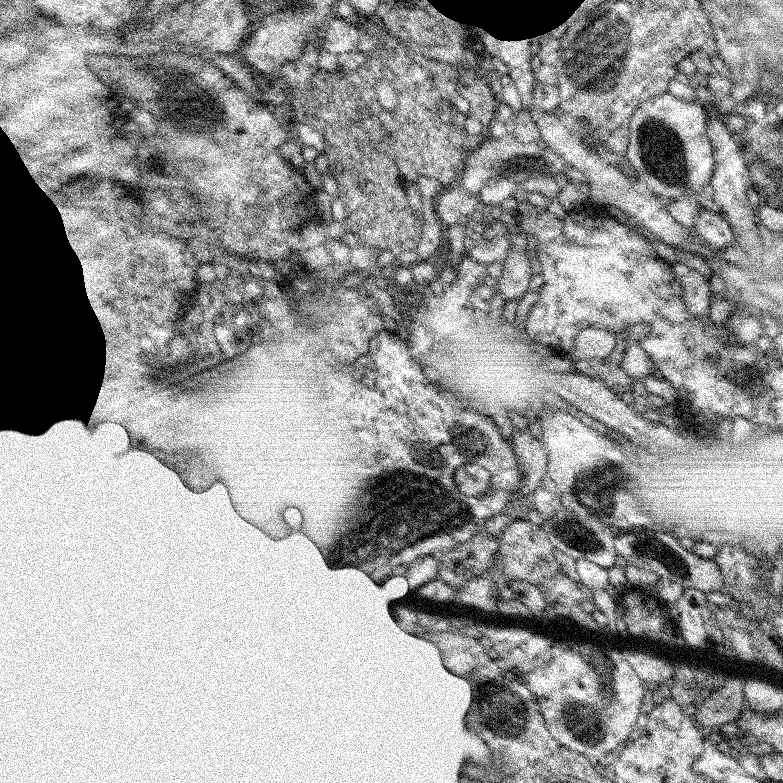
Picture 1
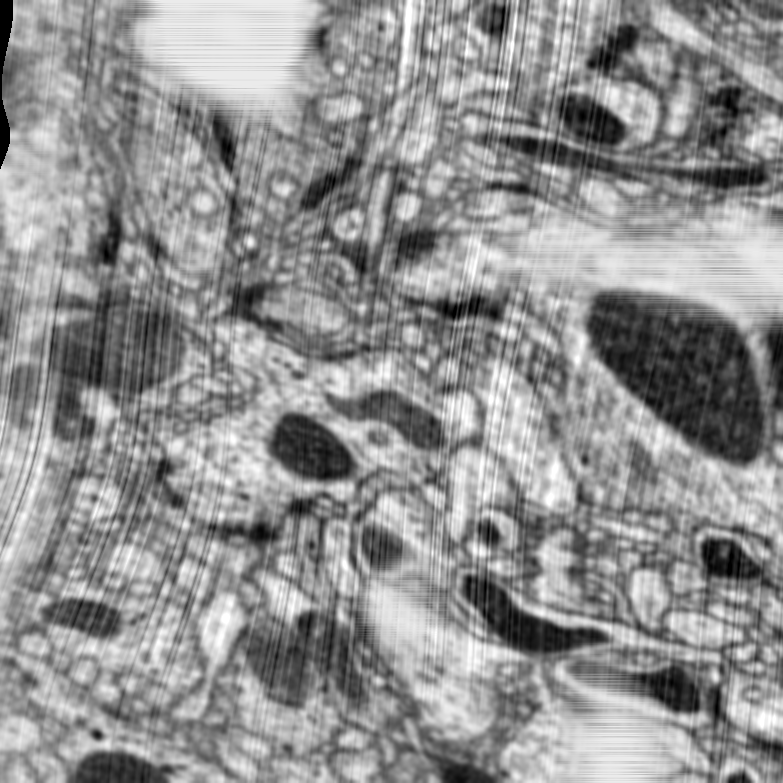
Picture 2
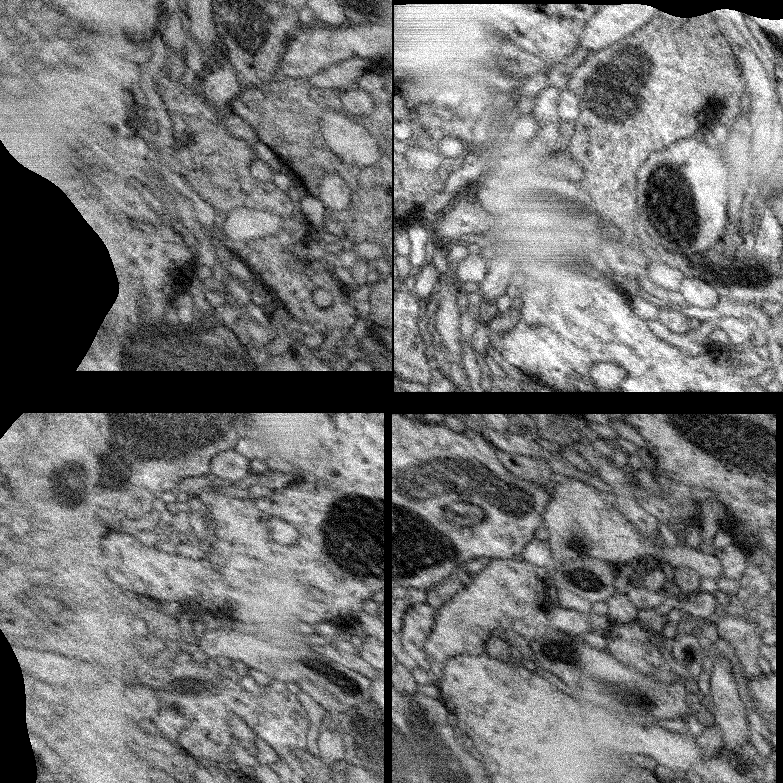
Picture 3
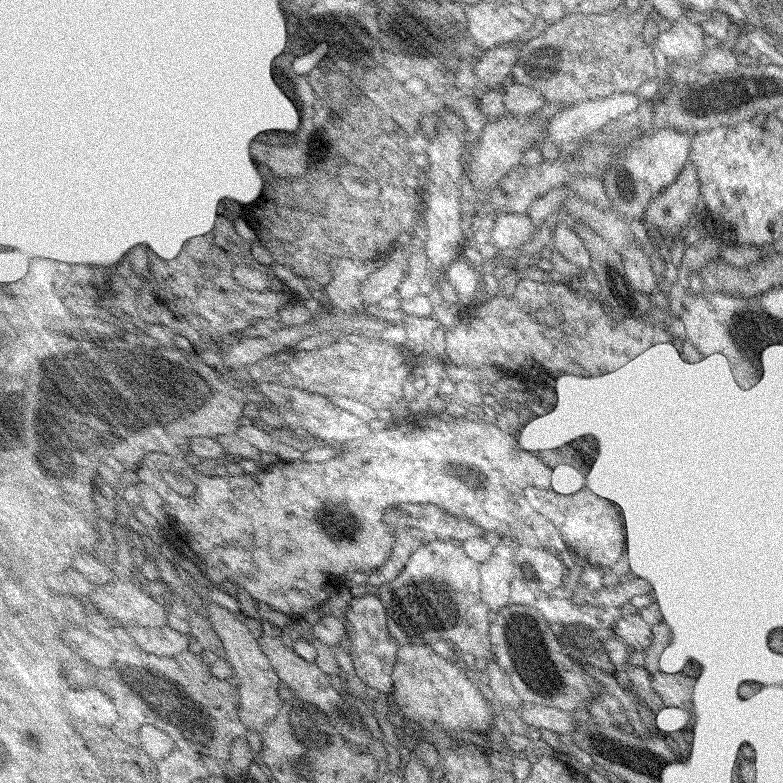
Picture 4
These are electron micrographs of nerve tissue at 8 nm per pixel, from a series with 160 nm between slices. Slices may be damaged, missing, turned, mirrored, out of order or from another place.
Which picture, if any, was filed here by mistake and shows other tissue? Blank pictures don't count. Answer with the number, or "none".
none

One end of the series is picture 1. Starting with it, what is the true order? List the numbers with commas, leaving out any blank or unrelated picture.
1, 3, 2, 4

